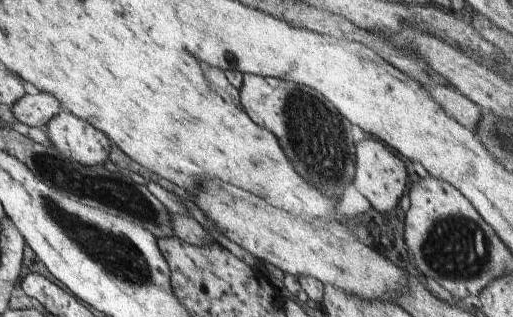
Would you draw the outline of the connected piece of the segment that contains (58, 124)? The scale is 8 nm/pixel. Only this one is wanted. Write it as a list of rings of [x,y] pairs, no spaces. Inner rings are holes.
[[[65,109],[47,124],[46,135],[57,151],[81,165],[103,165],[109,157],[109,138]]]

